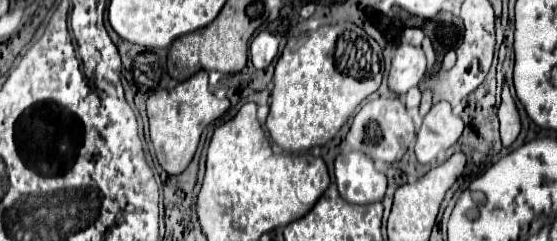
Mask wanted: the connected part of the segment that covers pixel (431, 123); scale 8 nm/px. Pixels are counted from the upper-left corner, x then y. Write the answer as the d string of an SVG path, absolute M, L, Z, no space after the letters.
M437 102L417 132L415 156L421 164L433 162L441 152L451 148L463 132L463 120L451 112L449 102Z

